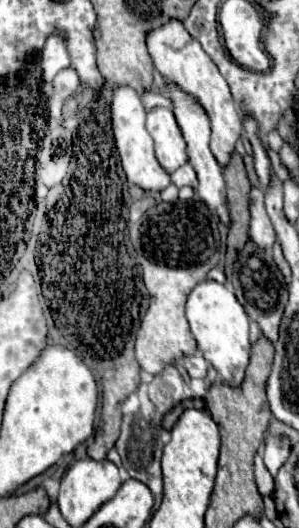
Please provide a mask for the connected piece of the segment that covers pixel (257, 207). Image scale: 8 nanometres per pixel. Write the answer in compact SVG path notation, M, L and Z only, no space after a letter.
M253 187L251 189L251 229L249 237L257 247L269 249L275 243L275 229L271 227L271 221L267 219L265 203L263 203L263 191Z

